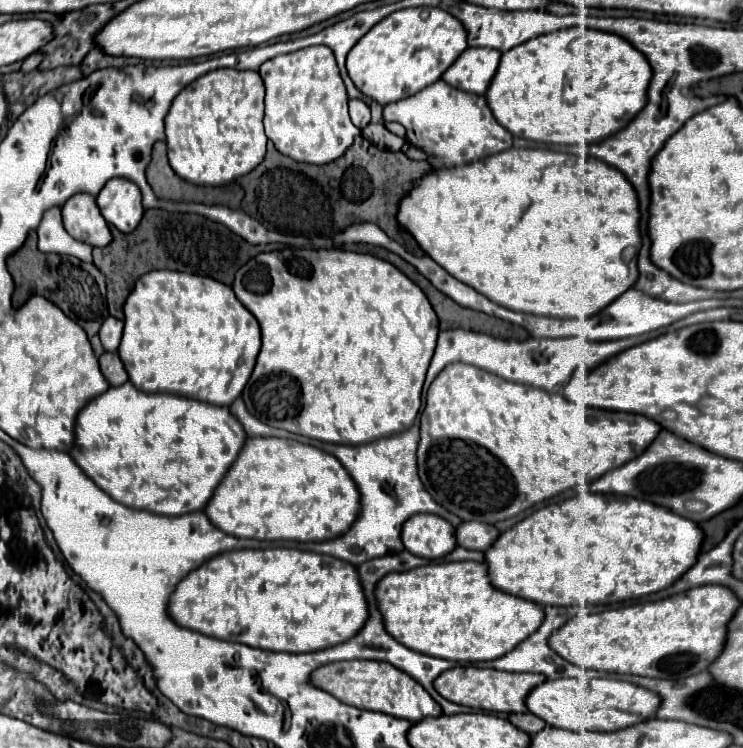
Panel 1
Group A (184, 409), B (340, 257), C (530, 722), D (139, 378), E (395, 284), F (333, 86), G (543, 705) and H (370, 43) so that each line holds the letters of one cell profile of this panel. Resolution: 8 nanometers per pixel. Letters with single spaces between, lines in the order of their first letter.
A
B E
C
D
F
G
H

